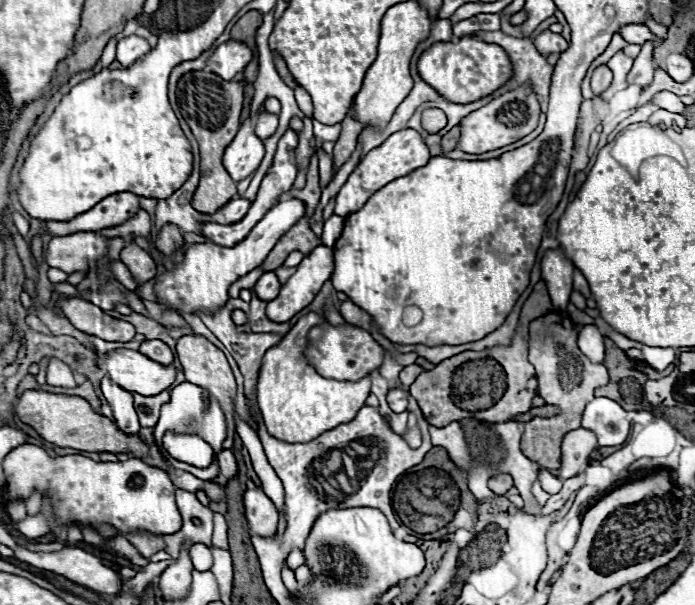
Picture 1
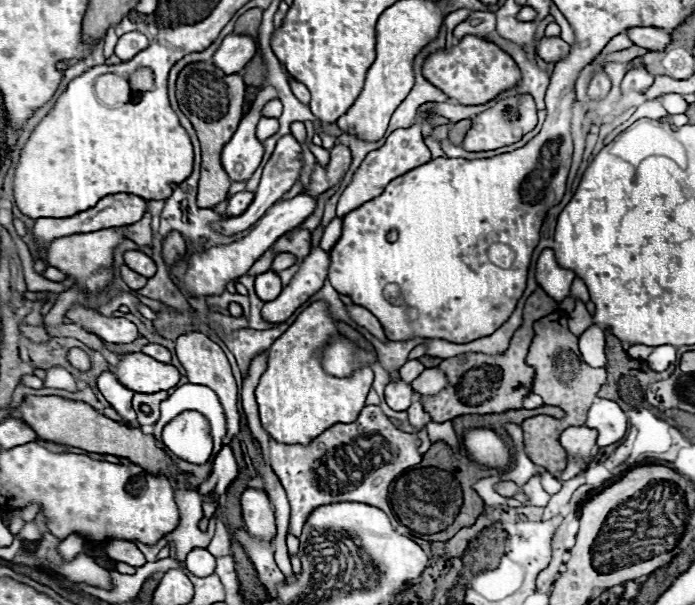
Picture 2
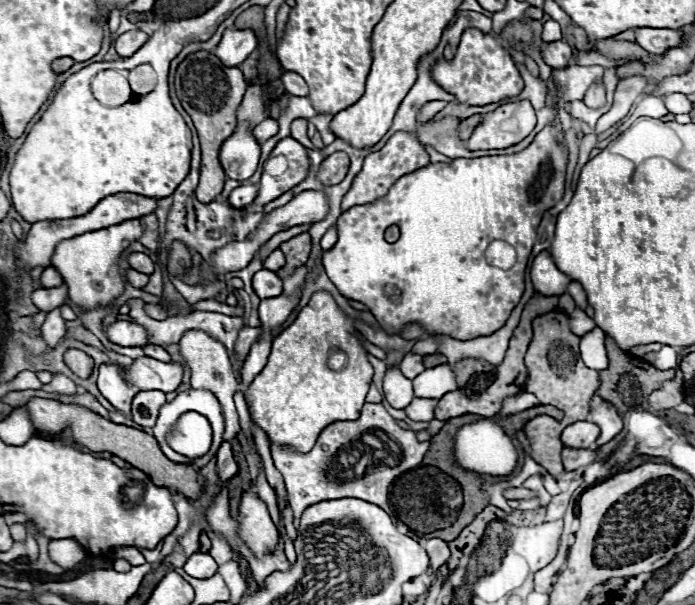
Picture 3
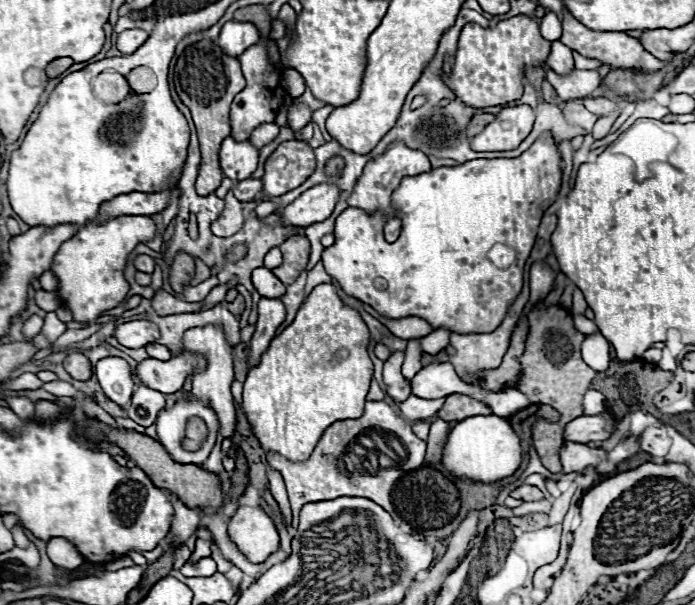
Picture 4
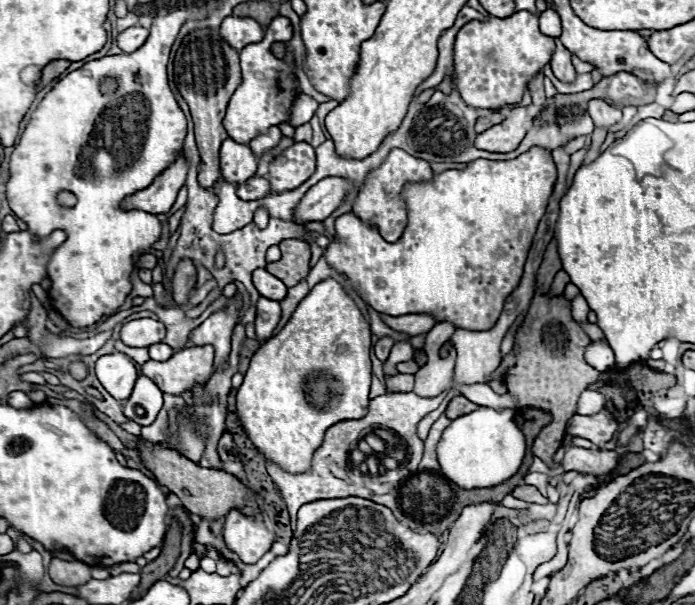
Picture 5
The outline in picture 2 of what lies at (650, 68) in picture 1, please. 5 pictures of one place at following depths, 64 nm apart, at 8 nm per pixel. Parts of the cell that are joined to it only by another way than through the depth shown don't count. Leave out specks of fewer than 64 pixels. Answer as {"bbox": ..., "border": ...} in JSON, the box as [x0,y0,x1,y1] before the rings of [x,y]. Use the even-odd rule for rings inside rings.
{"bbox":[622,64,654,92],"border":[[[644,64],[636,66],[634,70],[630,70],[624,80],[622,80],[622,92],[628,92],[628,90],[636,90],[636,92],[644,92],[650,84],[652,84],[654,76],[646,70]]]}

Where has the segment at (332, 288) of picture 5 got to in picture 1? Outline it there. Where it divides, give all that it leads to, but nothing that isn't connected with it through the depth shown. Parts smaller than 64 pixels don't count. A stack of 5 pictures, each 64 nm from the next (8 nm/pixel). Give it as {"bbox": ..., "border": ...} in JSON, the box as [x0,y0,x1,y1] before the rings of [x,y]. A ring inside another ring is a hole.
{"bbox":[258,312,370,442],"border":[[[310,312],[298,320],[298,324],[282,338],[276,348],[270,348],[260,366],[258,378],[258,406],[264,418],[268,432],[282,442],[308,442],[326,432],[328,428],[336,428],[336,424],[344,424],[356,416],[356,412],[364,406],[364,400],[370,394],[370,376],[358,382],[340,382],[326,380],[308,362],[304,360],[304,346],[308,344],[308,332],[312,326],[324,322],[324,316]]]}

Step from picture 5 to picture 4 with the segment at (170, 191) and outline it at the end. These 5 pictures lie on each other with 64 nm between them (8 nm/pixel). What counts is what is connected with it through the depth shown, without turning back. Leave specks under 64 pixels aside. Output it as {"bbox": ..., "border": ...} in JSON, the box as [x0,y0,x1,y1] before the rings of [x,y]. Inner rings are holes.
{"bbox":[96,190,170,224],"border":[[[170,190],[154,192],[154,194],[132,192],[132,194],[114,196],[100,206],[96,222],[102,224],[118,216],[152,216],[166,208],[168,196],[170,196]]]}

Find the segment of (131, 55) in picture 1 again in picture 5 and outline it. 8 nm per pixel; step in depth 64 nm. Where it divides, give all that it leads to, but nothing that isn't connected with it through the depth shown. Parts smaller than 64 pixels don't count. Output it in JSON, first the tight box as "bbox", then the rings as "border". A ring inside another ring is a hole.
{"bbox":[116,26,148,52],"border":[[[132,26],[124,32],[120,32],[120,36],[116,38],[116,44],[122,48],[122,52],[134,52],[136,48],[140,48],[140,44],[144,44],[144,40],[148,38],[148,30],[142,26]]]}

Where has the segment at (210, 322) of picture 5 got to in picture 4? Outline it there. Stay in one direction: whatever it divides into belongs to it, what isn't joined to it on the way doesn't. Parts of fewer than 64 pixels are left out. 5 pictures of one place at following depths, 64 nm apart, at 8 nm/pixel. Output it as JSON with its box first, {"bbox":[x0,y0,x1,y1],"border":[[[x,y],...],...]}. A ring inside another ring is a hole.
{"bbox":[184,326,236,438],"border":[[[204,326],[204,328],[190,328],[184,334],[184,350],[192,354],[200,354],[206,360],[206,366],[202,372],[196,372],[192,376],[192,394],[202,396],[210,402],[210,406],[216,410],[218,420],[220,420],[220,430],[224,438],[232,438],[234,428],[236,428],[236,408],[232,402],[232,382],[234,382],[234,368],[232,368],[232,356],[230,356],[230,346],[226,342],[226,336],[222,330],[214,326]]]}

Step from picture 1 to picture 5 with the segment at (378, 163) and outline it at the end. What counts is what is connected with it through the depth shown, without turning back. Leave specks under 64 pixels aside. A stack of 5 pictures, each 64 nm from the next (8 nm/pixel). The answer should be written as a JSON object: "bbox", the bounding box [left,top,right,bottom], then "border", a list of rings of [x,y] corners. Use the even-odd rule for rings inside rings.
{"bbox":[354,148,434,242],"border":[[[394,148],[394,150],[390,150],[386,160],[378,168],[372,168],[366,174],[358,196],[354,198],[354,212],[364,222],[378,226],[380,234],[386,242],[396,242],[406,228],[406,210],[404,210],[404,200],[400,198],[400,190],[404,188],[406,182],[430,180],[432,176],[434,176],[434,172],[426,160],[416,158],[400,148]]]}

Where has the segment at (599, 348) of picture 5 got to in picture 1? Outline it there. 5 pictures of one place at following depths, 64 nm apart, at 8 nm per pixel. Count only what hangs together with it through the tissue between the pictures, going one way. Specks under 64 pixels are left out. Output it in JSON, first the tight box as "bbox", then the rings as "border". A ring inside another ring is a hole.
{"bbox":[578,324,604,362],"border":[[[592,324],[582,326],[582,330],[578,332],[578,346],[590,360],[596,362],[604,360],[604,336],[598,332],[596,326]]]}

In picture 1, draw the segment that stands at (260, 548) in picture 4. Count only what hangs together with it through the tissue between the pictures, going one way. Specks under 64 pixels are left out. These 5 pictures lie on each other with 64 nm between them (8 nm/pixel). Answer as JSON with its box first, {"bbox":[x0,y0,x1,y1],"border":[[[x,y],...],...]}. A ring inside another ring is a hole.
{"bbox":[244,490,278,536],"border":[[[246,490],[244,492],[246,518],[250,524],[250,532],[258,536],[274,536],[278,528],[278,510],[272,500],[262,490]]]}

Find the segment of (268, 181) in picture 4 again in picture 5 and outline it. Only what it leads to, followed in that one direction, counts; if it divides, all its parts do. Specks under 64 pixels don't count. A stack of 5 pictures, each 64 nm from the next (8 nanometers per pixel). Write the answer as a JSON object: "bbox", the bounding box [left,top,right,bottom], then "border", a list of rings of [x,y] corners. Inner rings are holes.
{"bbox":[268,142,316,194],"border":[[[294,142],[270,162],[268,170],[270,194],[280,194],[298,188],[316,170],[314,148],[306,142]]]}

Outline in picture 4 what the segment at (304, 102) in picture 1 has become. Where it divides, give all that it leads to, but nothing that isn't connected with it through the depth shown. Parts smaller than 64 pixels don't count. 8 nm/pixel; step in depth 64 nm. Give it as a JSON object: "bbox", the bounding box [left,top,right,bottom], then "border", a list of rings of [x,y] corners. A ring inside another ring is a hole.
{"bbox":[284,68,306,98],"border":[[[292,68],[284,70],[284,82],[286,82],[286,90],[288,90],[288,94],[290,94],[292,98],[298,98],[298,96],[304,94],[304,90],[306,90],[304,78],[302,78],[296,70],[292,70]]]}

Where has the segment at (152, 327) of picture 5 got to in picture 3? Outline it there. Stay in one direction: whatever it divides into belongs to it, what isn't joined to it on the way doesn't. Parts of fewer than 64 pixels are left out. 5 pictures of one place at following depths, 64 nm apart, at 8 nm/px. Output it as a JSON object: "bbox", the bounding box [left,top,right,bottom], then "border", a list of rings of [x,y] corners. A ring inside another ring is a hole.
{"bbox":[102,320,150,346],"border":[[[116,320],[106,328],[102,326],[102,330],[110,342],[120,346],[144,346],[150,338],[150,334],[140,324],[126,320]]]}

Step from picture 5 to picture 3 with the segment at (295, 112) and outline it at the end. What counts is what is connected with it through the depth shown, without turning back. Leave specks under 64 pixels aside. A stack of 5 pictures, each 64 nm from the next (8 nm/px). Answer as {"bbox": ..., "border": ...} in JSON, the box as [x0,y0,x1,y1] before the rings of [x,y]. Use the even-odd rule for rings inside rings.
{"bbox":[292,118,314,150],"border":[[[298,118],[298,120],[292,122],[292,138],[298,140],[300,144],[304,144],[304,146],[310,148],[310,150],[314,148],[312,142],[310,142],[310,138],[306,136],[306,120],[302,120],[302,118]]]}

